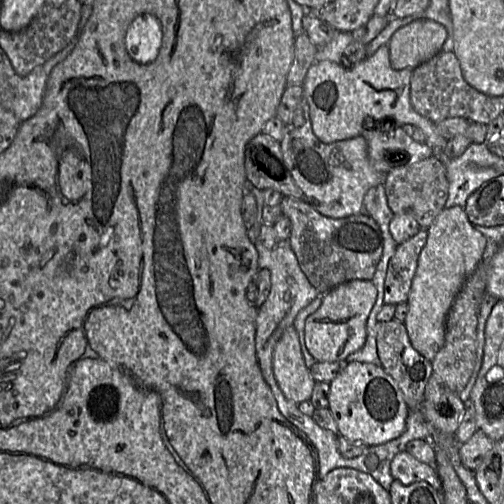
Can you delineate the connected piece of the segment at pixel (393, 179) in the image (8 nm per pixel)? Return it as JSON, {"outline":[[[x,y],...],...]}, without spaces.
{"outline":[[[432,155],[426,159],[397,166],[384,175],[387,203],[394,215],[411,212],[421,229],[428,229],[445,208],[449,182],[443,162]]]}

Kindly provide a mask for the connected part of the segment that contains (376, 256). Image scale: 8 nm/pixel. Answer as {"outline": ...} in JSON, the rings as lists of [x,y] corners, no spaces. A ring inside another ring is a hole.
{"outline":[[[283,196],[280,207],[282,215],[289,218],[291,223],[288,243],[295,253],[301,270],[319,295],[352,280],[371,280],[373,278],[383,253],[383,236],[374,219],[362,213],[339,219],[329,218],[320,214],[303,199],[287,196]]]}

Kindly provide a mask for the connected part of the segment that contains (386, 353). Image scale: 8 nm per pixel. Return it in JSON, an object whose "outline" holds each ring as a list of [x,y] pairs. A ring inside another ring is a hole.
{"outline":[[[396,319],[377,322],[375,332],[377,354],[381,367],[399,386],[408,408],[410,410],[419,409],[424,400],[428,380],[433,373],[432,361],[423,357],[413,348],[403,322]]]}

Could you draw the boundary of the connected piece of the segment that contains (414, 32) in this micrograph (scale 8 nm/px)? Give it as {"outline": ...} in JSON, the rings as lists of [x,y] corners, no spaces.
{"outline":[[[418,19],[399,28],[388,42],[392,67],[415,69],[442,51],[447,36],[446,28],[430,19]]]}

